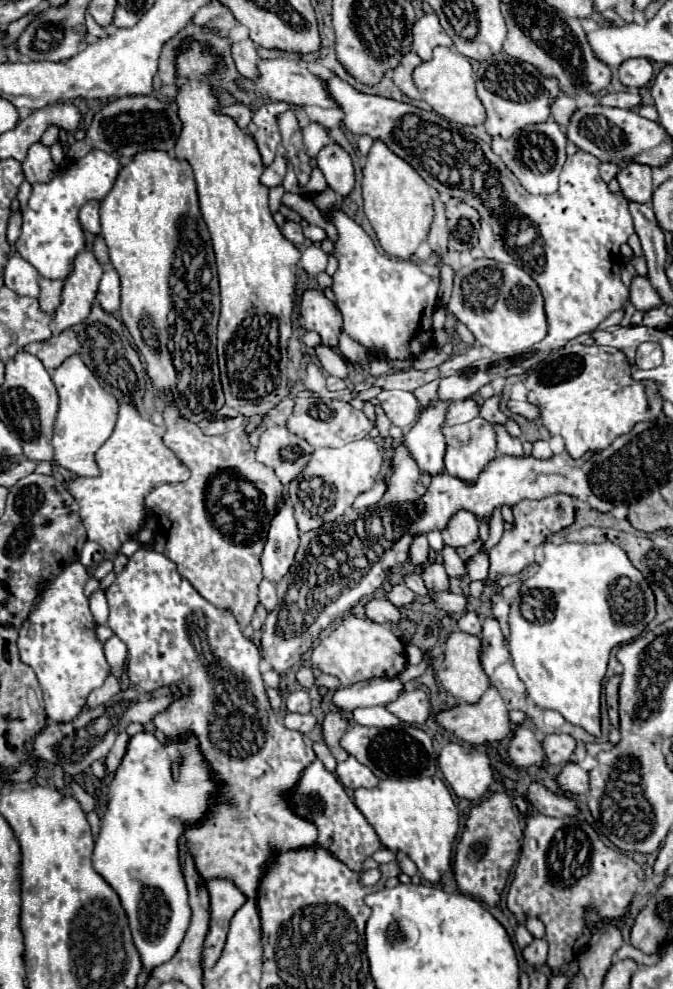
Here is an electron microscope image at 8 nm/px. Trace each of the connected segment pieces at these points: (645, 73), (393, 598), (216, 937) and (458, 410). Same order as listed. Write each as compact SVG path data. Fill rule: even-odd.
M631 58L619 66L617 76L627 88L643 88L653 78L653 66L645 58Z
M397 584L397 586L393 586L391 592L387 594L387 600L393 602L395 606L399 606L399 608L405 608L405 606L409 606L409 604L415 600L415 594L413 594L405 584Z
M213 878L207 882L209 890L209 902L211 902L211 922L209 922L209 932L203 944L203 968L211 968L225 946L229 922L233 914L245 904L245 894L225 878Z
M459 400L459 402L449 402L447 404L447 414L445 414L445 426L453 424L463 424L479 416L479 404L475 400Z

